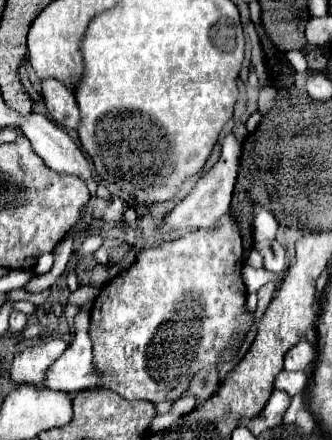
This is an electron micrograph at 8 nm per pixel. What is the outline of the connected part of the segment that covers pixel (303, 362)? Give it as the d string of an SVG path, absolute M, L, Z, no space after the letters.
M300 340L294 348L290 348L290 352L286 352L284 368L286 370L306 370L312 366L314 356L316 356L314 346L308 340Z

